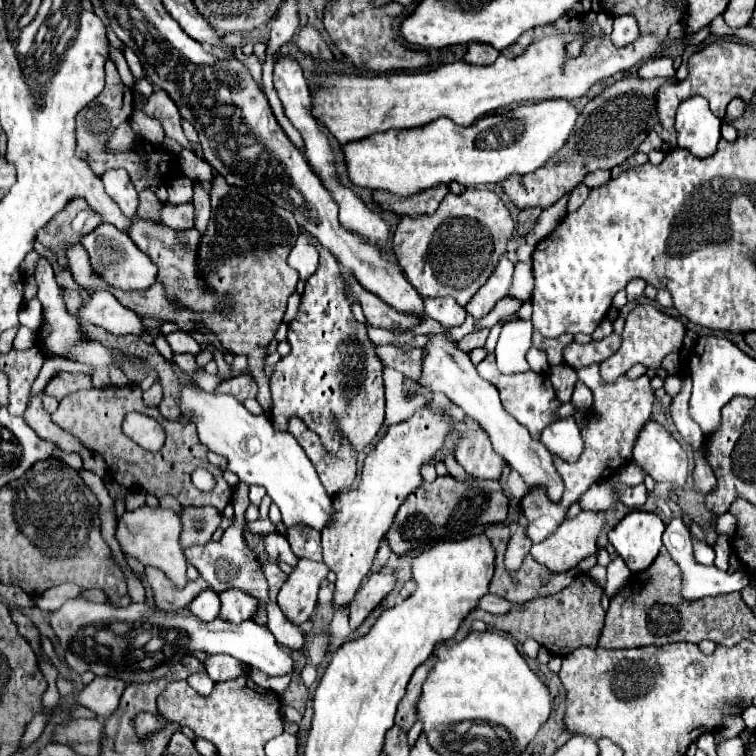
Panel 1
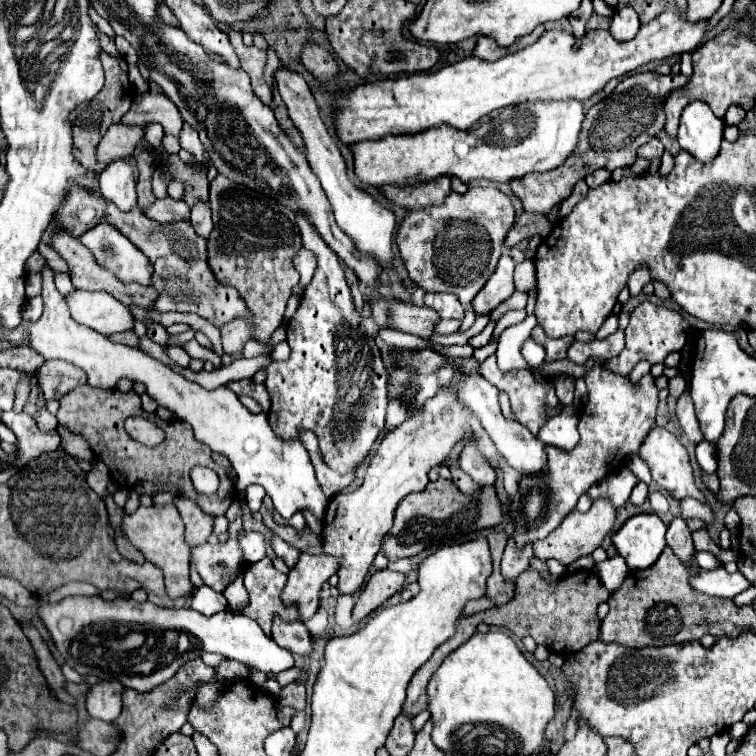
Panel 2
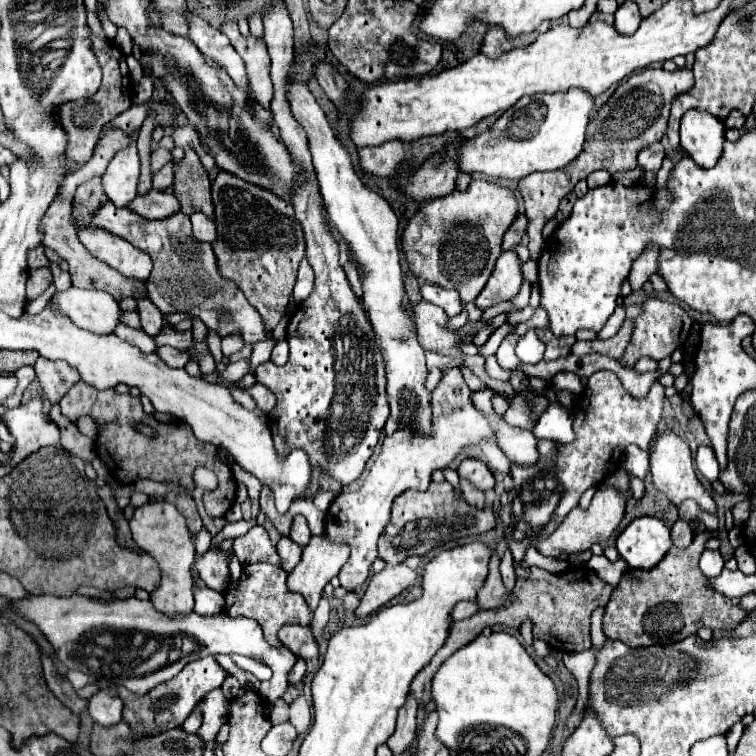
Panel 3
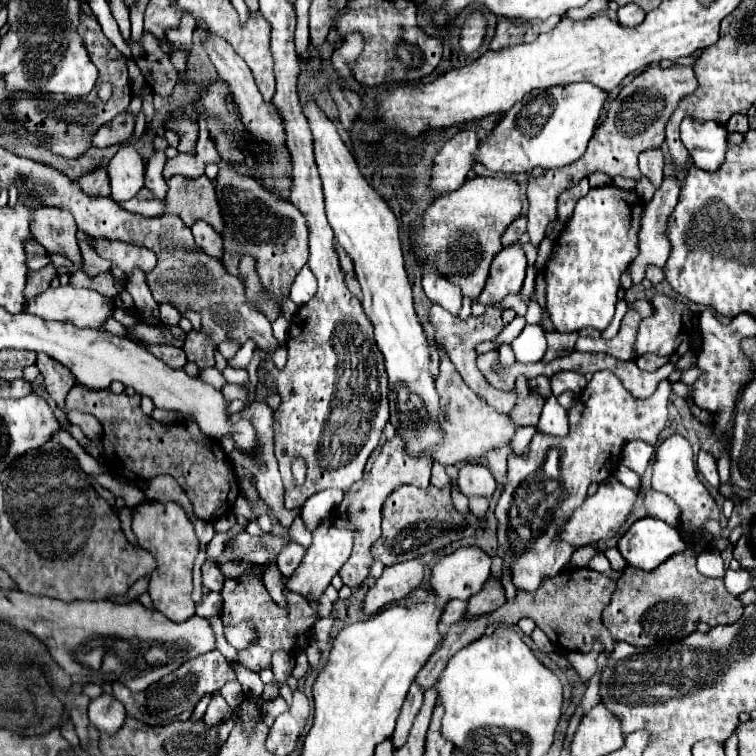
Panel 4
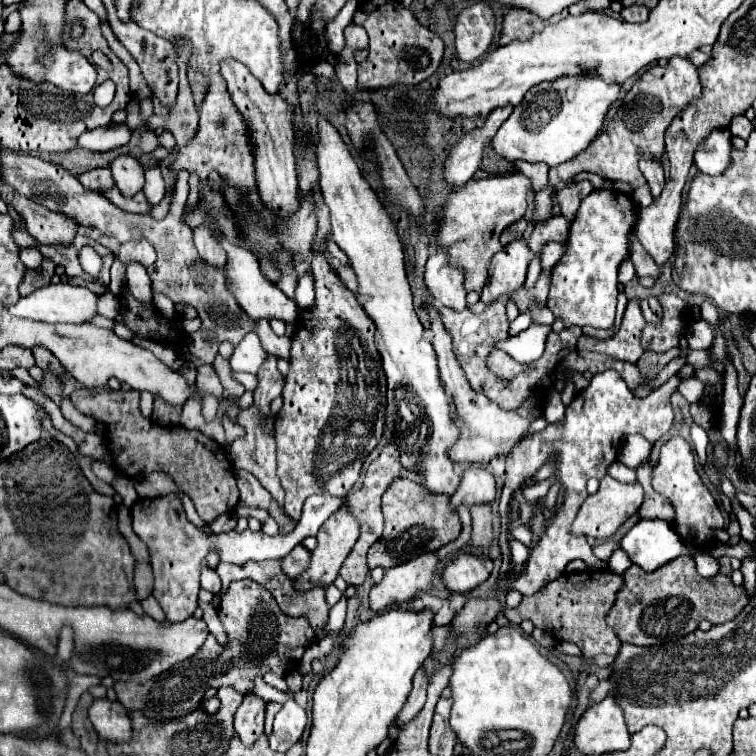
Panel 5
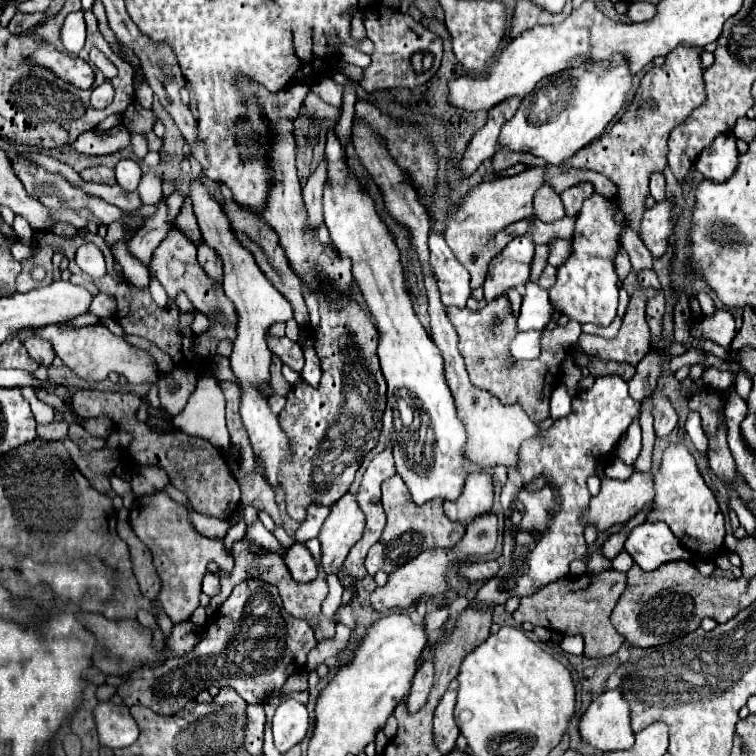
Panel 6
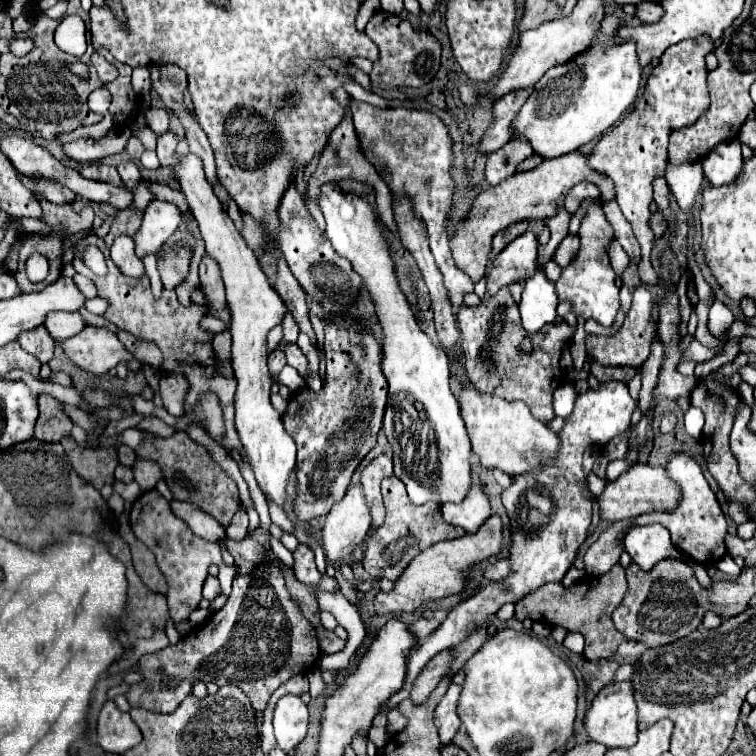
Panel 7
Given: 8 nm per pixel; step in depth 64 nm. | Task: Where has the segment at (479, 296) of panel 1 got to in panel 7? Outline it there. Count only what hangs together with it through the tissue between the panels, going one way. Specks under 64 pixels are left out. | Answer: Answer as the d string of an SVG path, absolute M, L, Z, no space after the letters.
M526 230L522 236L518 236L516 240L512 240L502 252L500 256L496 256L496 260L492 262L492 270L488 272L488 294L496 294L502 286L508 286L516 280L526 280L530 278L534 272L538 270L538 236L532 230Z

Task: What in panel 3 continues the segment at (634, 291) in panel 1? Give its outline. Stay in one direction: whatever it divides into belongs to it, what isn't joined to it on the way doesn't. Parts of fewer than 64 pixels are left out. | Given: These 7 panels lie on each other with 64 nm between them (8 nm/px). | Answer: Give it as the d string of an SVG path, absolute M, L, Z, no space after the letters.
M648 244L644 252L634 260L628 276L632 290L640 290L642 284L648 280L648 276L658 270L658 256L660 256L660 248L656 248L656 244Z

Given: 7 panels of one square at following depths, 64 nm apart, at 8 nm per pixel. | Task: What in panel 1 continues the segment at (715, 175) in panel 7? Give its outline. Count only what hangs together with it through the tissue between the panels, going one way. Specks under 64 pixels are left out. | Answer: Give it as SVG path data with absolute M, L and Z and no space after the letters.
M694 96L680 104L676 114L676 134L678 146L692 152L698 158L708 158L716 152L722 120L712 114L708 100Z

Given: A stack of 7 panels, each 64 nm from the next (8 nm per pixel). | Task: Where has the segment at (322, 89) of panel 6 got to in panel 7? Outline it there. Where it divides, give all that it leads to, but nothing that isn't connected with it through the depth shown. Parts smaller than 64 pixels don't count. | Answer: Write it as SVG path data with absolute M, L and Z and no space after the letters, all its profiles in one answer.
M344 88L336 92L336 100L342 106L348 106L352 112L354 128L360 136L364 156L372 162L372 166L384 164L384 182L388 184L392 196L408 196L408 200L412 200L412 210L428 228L430 250L436 258L440 272L444 274L444 286L450 294L450 302L454 306L462 306L462 296L474 290L474 282L456 268L450 250L450 234L446 232L446 220L450 220L454 194L454 140L446 124L434 112L428 110L380 110L360 100L354 100Z

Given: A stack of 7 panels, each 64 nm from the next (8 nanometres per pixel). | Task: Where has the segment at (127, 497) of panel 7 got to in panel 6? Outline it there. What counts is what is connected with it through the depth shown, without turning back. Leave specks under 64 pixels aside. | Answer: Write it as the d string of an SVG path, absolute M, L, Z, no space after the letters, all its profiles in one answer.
M110 474L110 484L112 490L119 496L123 496L125 493L132 491L131 484L127 481L118 478L118 476Z

